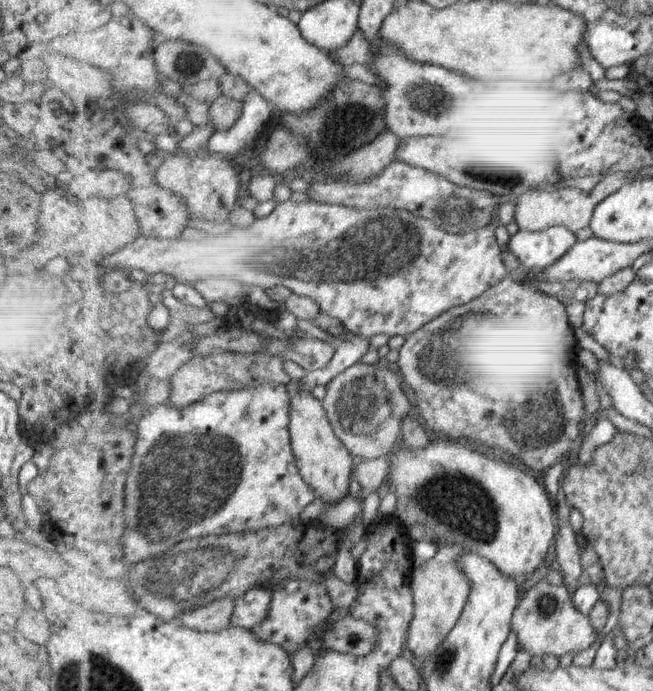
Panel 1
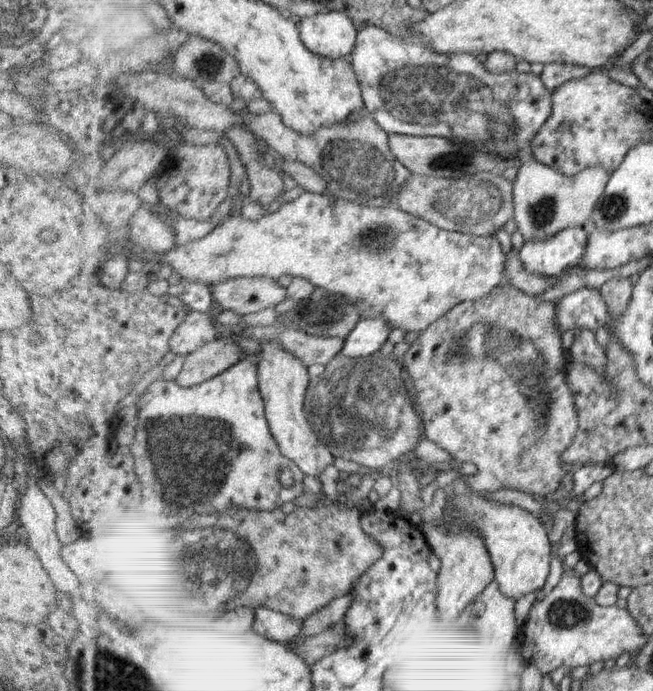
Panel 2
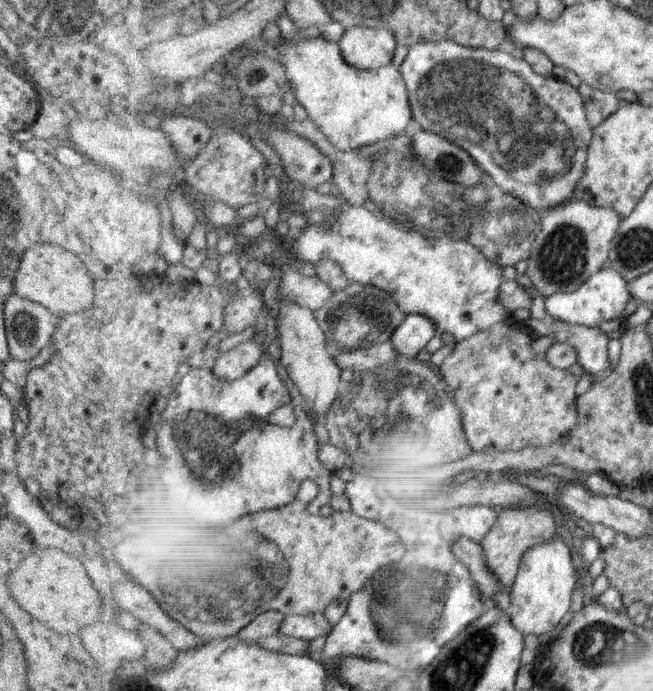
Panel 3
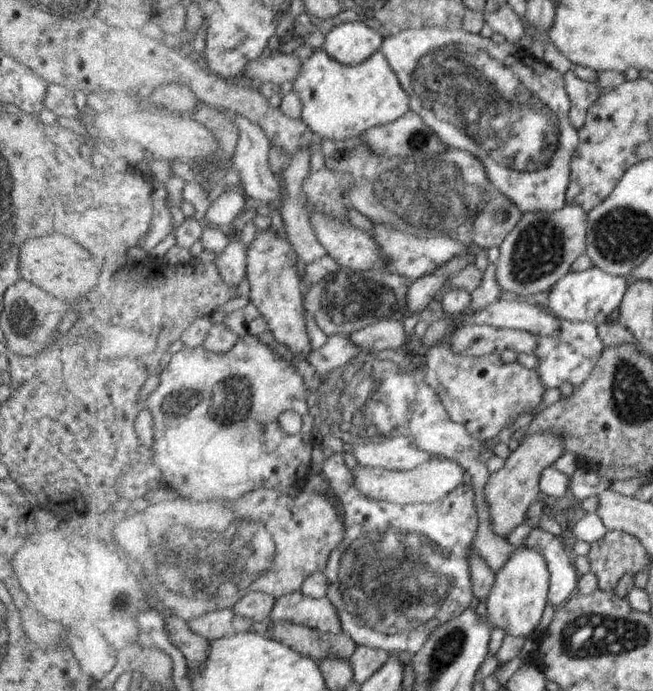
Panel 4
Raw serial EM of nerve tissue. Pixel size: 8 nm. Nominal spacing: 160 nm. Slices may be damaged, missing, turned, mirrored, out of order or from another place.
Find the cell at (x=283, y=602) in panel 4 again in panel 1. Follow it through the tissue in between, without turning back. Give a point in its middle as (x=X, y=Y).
(x=254, y=607)

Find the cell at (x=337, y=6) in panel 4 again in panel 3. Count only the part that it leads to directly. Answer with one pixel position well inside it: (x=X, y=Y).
(x=306, y=10)

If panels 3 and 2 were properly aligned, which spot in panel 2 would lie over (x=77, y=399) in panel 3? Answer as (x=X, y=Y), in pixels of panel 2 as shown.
(x=61, y=413)

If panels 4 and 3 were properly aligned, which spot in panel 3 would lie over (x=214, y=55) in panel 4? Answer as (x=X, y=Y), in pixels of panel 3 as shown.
(x=226, y=76)

